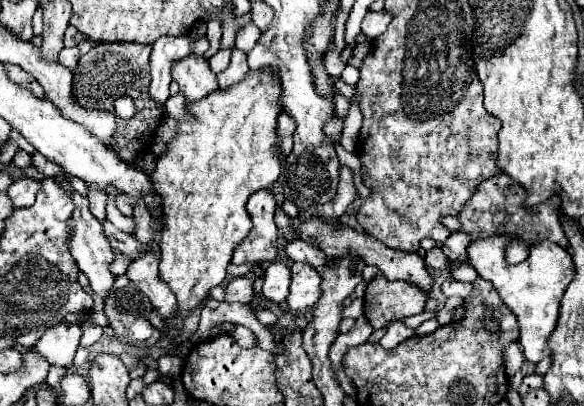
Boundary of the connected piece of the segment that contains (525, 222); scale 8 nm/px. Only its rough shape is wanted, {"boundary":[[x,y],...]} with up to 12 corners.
{"boundary":[[504,173],[482,181],[456,215],[472,241],[516,235],[566,249],[558,197],[524,207]]}

